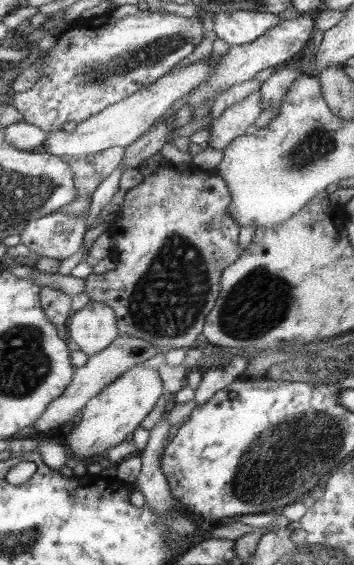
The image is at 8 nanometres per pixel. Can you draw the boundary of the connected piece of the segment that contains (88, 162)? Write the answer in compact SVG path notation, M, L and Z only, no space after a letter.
M110 147L104 151L96 152L96 155L72 159L72 157L62 157L62 160L71 167L74 186L76 186L76 197L91 197L92 192L98 188L98 184L121 164L124 159L123 147Z

